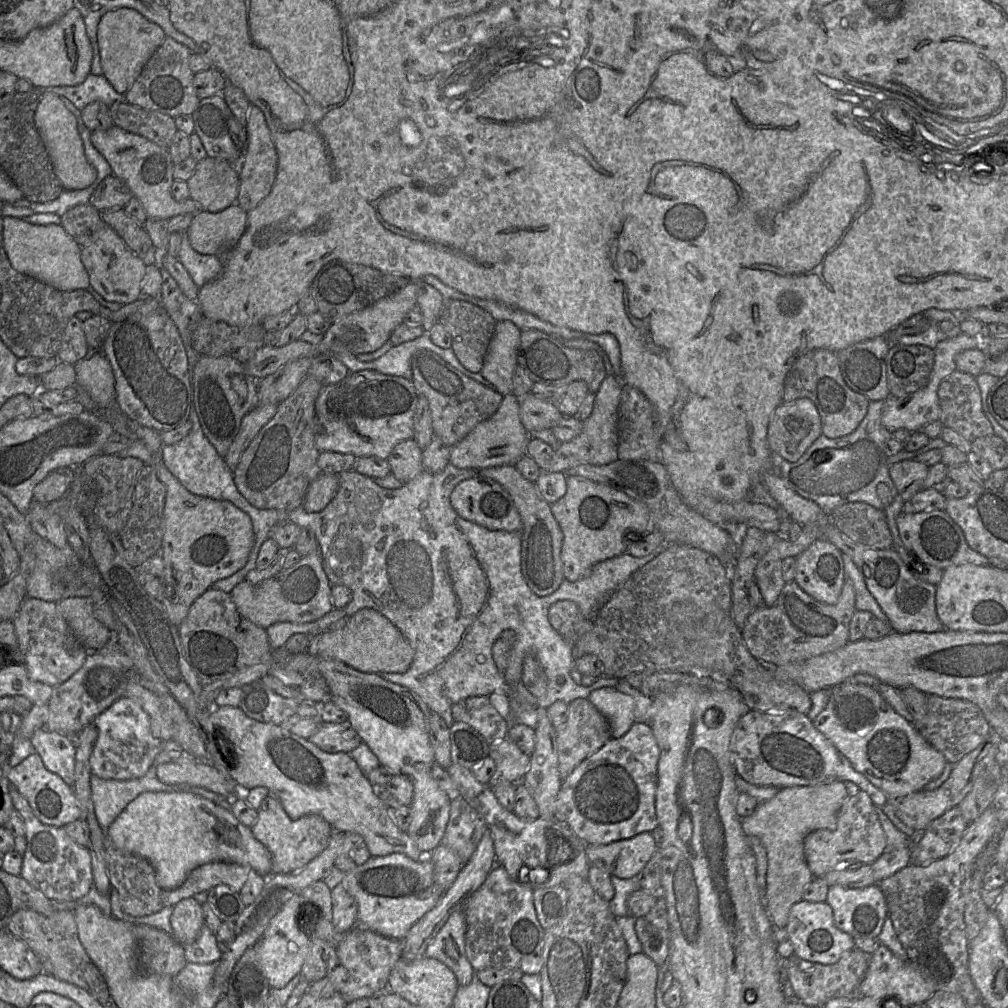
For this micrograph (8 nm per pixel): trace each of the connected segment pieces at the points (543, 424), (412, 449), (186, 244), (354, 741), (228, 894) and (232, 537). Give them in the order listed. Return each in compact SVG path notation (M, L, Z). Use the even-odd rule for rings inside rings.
M531 392L520 399L519 415L527 432L551 429L564 417L552 403Z
M414 439L399 442L386 459L390 473L403 484L415 478L424 471L422 451Z
M186 232L182 233L178 259L198 288L218 278L223 269L218 256L202 255L196 252L192 248Z
M346 720L342 723L323 723L320 722L317 730L308 739L309 742L320 748L322 751L327 753L350 753L352 750L357 748L362 740L353 729L351 724Z
M218 885L209 890L207 903L221 922L235 922L246 907L240 894L227 885Z
M160 456L154 458L153 466L166 490L163 510L164 532L157 552L162 556L164 563L161 603L169 620L179 626L197 597L215 581L231 576L245 565L254 541L253 526L249 515L230 501L216 500L189 492L167 469Z

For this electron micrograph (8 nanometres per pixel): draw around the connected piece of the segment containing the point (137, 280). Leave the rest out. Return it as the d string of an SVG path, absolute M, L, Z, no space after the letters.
M106 223L93 234L86 246L81 247L81 261L88 273L90 288L105 300L127 305L142 297L147 266Z

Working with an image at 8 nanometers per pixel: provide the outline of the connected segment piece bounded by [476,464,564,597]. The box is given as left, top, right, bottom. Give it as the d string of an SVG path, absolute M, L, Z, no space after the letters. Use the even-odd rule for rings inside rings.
M514 464L488 467L477 470L476 475L490 478L508 492L521 517L521 556L520 567L530 590L540 597L555 592L564 580L561 548L563 533L554 518L551 505L539 494L535 482L527 480Z

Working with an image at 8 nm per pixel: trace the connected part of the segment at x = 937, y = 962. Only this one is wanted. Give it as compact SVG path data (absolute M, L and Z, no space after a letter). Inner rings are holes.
M989 807L969 823L958 844L946 856L924 865L909 864L878 883L908 960L931 982L934 991L957 993L966 1000L967 1006L984 1002L969 972L964 908L978 857L997 833L997 817Z

